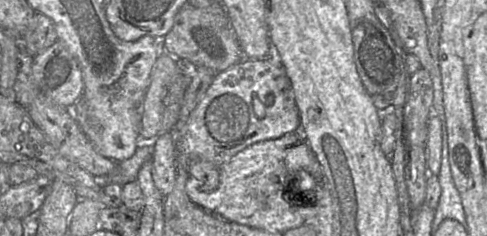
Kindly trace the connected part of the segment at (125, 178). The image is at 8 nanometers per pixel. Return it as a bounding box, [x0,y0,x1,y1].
[94,145,154,188]

